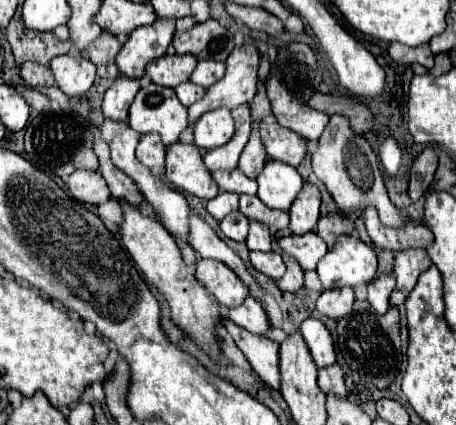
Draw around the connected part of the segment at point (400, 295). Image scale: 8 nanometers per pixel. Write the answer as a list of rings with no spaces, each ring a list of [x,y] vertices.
[[[400,251],[396,255],[394,263],[394,277],[396,277],[396,289],[390,295],[390,305],[400,307],[404,305],[408,293],[418,283],[418,277],[432,265],[426,251]]]

